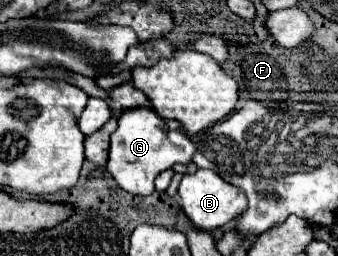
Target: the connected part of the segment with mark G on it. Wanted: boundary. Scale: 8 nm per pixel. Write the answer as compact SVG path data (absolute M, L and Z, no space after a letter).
M144 106L144 108L124 110L124 114L118 118L118 128L110 144L110 156L106 168L120 188L124 188L130 194L148 196L156 190L154 180L162 170L172 168L174 164L188 166L192 164L194 154L196 154L196 146L184 132L168 130L164 120L152 108Z

